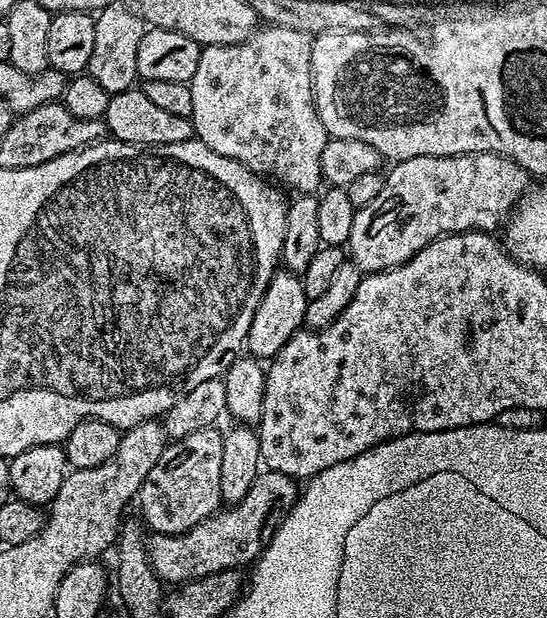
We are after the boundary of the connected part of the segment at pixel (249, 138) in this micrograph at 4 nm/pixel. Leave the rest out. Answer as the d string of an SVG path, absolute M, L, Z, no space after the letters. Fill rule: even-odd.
M274 25L262 26L241 43L202 46L199 66L195 69L195 77L189 79L188 85L191 89L193 134L196 138L201 140L201 144L205 146L206 151L219 153L222 159L234 159L235 161L239 161L247 169L251 169L256 173L256 175L268 177L278 184L286 183L287 186L294 187L294 192L302 195L311 195L320 192L323 187L323 180L321 178L321 158L323 157L325 142L331 137L325 132L323 121L319 117L316 105L313 103L313 74L311 73L312 48L313 39L310 38L308 34L301 32L299 29Z

